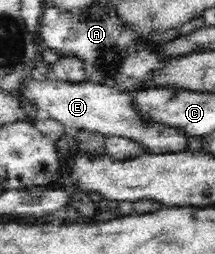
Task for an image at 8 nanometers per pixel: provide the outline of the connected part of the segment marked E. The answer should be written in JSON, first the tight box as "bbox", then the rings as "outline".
{"bbox":[20,76,188,154],"outline":[[[26,76],[26,80],[20,84],[20,96],[26,98],[32,106],[36,106],[40,112],[48,114],[48,119],[52,118],[56,122],[63,124],[69,131],[88,131],[103,134],[104,136],[119,136],[131,138],[144,146],[143,150],[150,154],[166,154],[167,152],[182,152],[187,150],[188,137],[182,133],[178,134],[178,129],[174,130],[146,130],[146,126],[138,126],[134,122],[134,105],[130,106],[130,93],[123,93],[118,89],[111,89],[109,86],[95,85],[93,82],[78,82],[72,84],[64,82],[62,79],[53,79],[42,76],[42,80],[34,80],[34,76]]]}

